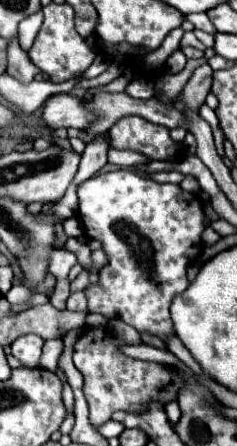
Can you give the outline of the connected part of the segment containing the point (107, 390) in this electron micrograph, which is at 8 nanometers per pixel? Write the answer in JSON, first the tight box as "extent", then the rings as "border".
{"extent":[73,327,185,427],"border":[[[83,327],[83,333],[75,343],[73,363],[85,379],[83,393],[89,403],[89,421],[93,427],[109,421],[115,411],[145,413],[151,401],[165,407],[167,403],[177,401],[179,391],[185,385],[183,375],[175,367],[153,361],[137,361],[123,355],[119,345],[113,343],[113,333],[105,327]]]}

